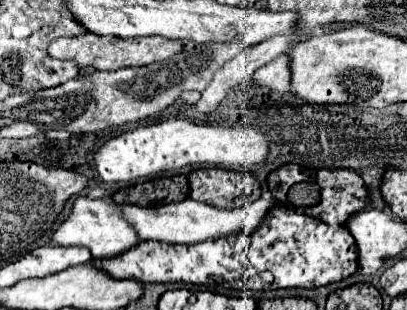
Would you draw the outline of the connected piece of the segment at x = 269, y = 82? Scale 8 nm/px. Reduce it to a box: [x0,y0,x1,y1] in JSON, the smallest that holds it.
[253,55,291,93]

